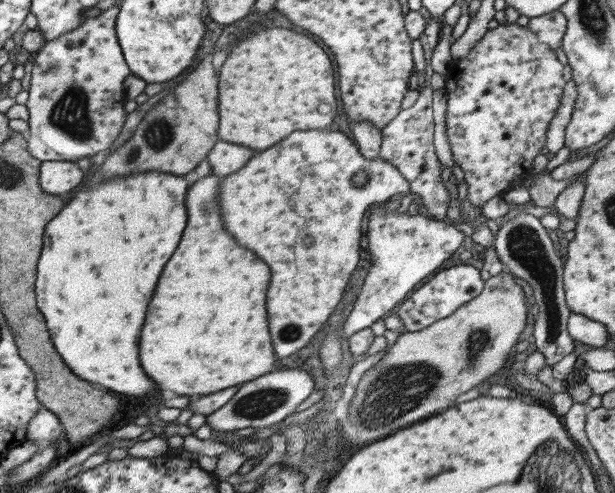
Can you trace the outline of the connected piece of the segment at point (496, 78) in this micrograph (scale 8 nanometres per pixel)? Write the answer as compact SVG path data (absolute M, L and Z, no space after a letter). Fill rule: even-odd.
M502 23L489 29L485 34L473 45L470 53L465 58L460 58L450 62L447 66L444 80L447 86L447 140L451 145L451 152L453 153L453 159L456 164L460 166L460 169L465 173L464 178L468 188L468 199L471 204L482 207L483 204L489 202L491 198L500 196L509 188L522 184L524 180L532 174L531 163L537 155L541 155L541 150L546 147L546 138L551 120L557 115L557 109L561 107L561 101L563 101L563 88L566 86L566 82L563 78L564 65L557 59L557 53L547 43L542 43L538 34L534 33L529 27L520 26L517 23Z

